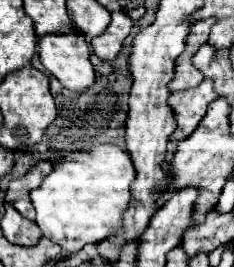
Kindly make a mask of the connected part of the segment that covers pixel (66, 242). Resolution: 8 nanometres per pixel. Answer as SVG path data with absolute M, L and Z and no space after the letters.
M96 145L88 153L74 151L66 157L62 165L52 169L52 173L44 179L44 183L32 191L30 199L36 209L36 223L44 237L58 243L64 251L80 251L86 243L100 243L122 229L122 215L130 203L130 185L136 177L134 163L130 155L114 145Z

